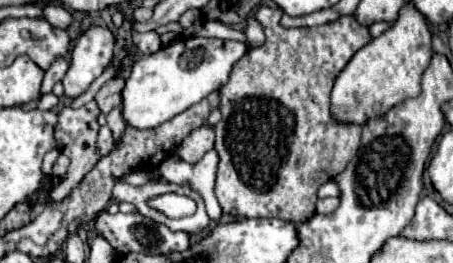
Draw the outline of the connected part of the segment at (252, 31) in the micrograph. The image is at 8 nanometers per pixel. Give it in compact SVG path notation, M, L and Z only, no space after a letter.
M249 17L247 19L247 29L245 29L245 37L247 37L247 43L251 45L251 47L261 47L263 43L265 43L265 35L263 35L263 29L261 29L261 25L257 23L257 19L255 17Z

